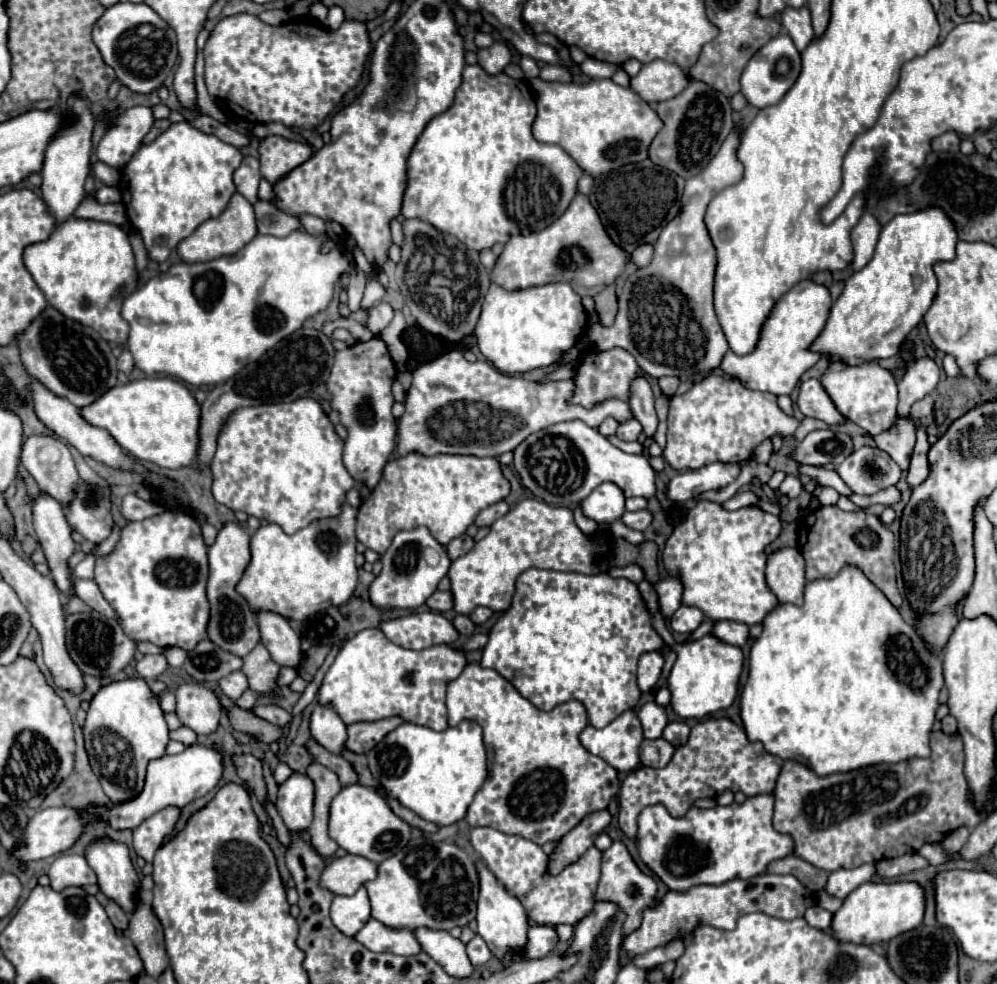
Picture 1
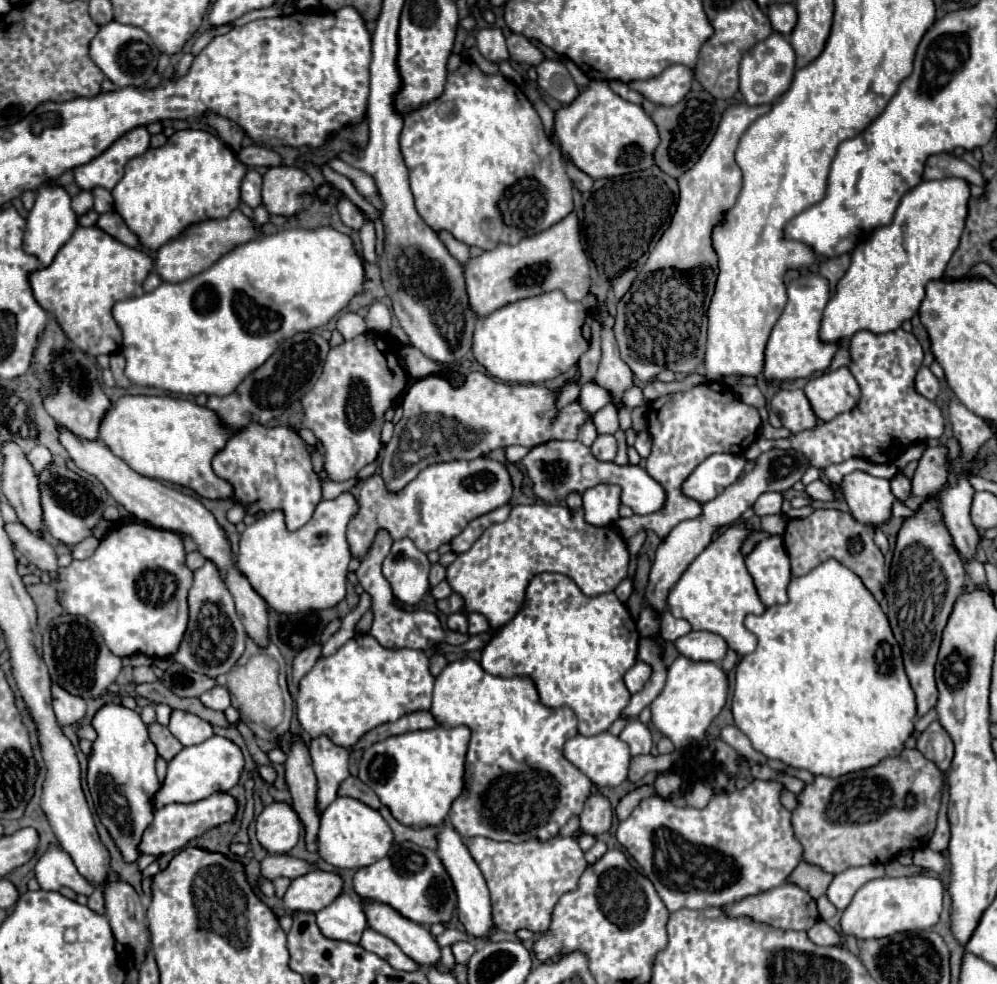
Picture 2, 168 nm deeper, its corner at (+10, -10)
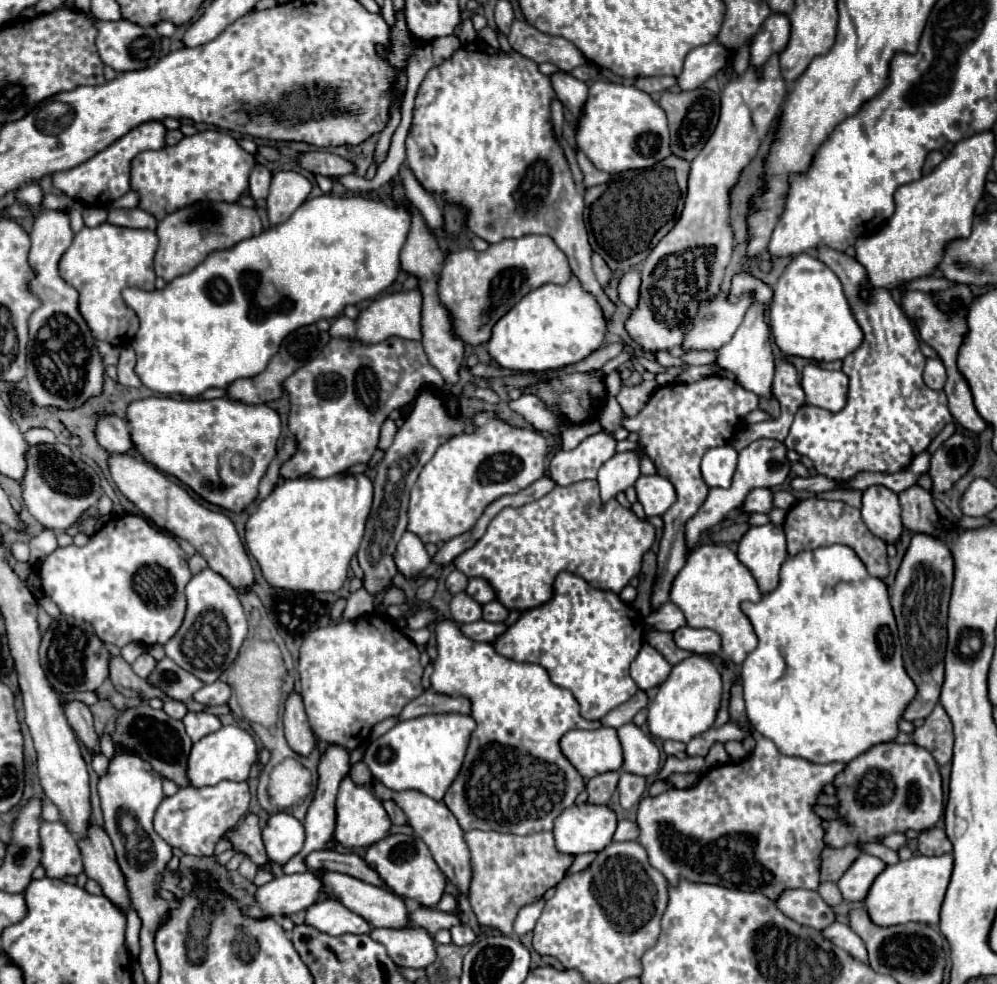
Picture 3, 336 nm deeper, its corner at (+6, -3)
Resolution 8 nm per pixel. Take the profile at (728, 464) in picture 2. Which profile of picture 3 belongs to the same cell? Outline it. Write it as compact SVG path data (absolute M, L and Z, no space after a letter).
M731 445L709 449L701 461L701 473L709 487L723 487L731 485L733 473L737 465L737 451Z

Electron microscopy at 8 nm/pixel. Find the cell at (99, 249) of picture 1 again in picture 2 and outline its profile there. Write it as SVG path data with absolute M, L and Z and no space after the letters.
M79 226L49 266L29 274L29 284L39 306L55 318L65 336L83 352L99 356L113 354L121 346L121 332L111 316L113 304L141 296L141 284L151 268L153 260L143 250L127 248L95 226Z

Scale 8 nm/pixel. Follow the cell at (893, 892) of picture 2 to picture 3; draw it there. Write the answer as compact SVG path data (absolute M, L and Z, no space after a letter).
M913 855L909 861L899 861L895 865L887 865L885 871L875 879L865 899L865 907L869 911L871 921L875 925L901 925L901 923L939 923L939 909L945 899L945 891L953 873L953 855Z

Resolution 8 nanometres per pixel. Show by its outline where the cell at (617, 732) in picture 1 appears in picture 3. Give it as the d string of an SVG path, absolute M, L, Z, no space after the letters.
M601 727L593 731L567 731L561 737L559 745L563 755L583 779L591 779L595 777L595 773L617 771L623 765L621 743L617 731L611 727Z

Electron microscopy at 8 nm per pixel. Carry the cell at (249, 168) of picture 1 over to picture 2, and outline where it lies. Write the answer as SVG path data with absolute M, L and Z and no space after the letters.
M253 168L243 176L241 200L251 208L257 208L261 204L261 174L257 174L257 170Z

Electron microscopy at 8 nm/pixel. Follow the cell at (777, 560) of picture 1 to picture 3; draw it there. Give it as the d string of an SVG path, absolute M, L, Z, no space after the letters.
M781 525L749 527L739 541L739 561L755 577L759 591L769 593L779 583L779 569L787 559L787 545Z

